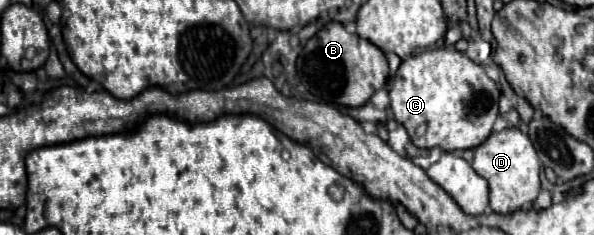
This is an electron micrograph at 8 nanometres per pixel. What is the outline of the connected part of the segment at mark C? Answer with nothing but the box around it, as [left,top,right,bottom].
[389,46,501,152]

